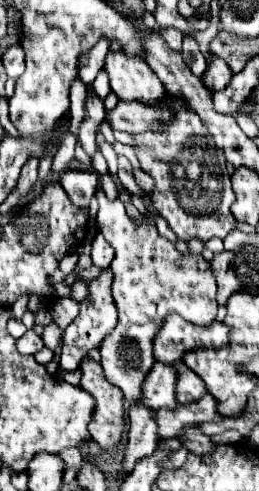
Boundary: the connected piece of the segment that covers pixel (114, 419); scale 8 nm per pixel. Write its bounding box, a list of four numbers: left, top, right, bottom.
[79,358,123,448]

